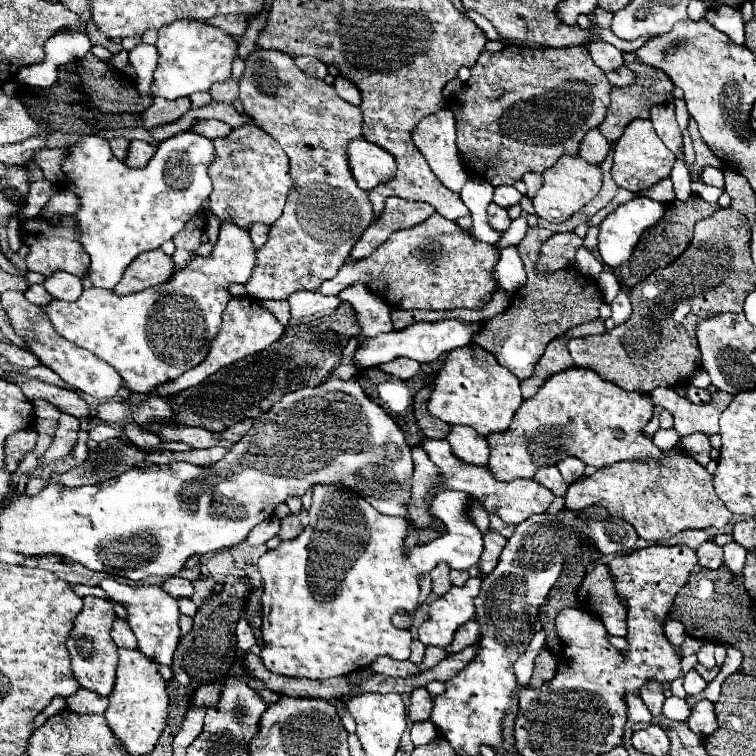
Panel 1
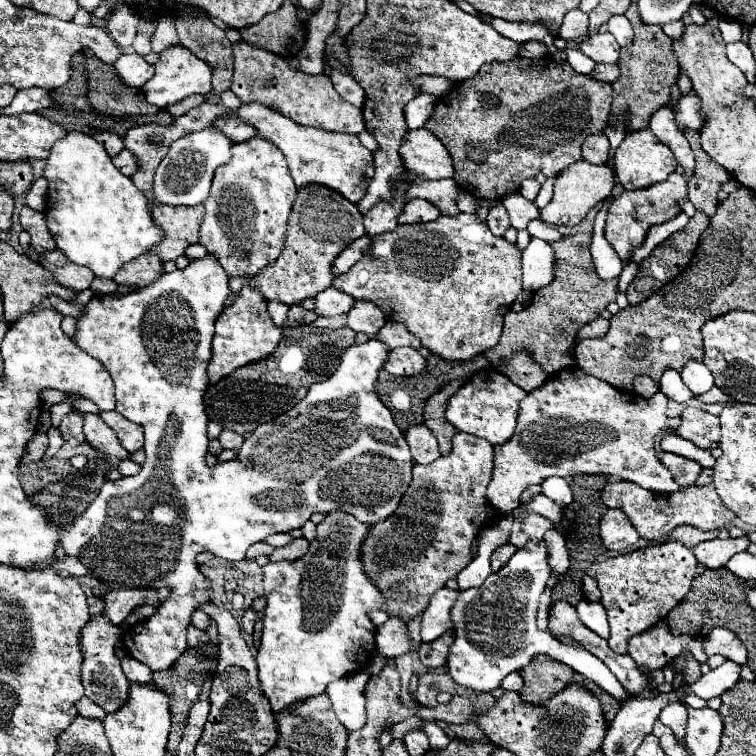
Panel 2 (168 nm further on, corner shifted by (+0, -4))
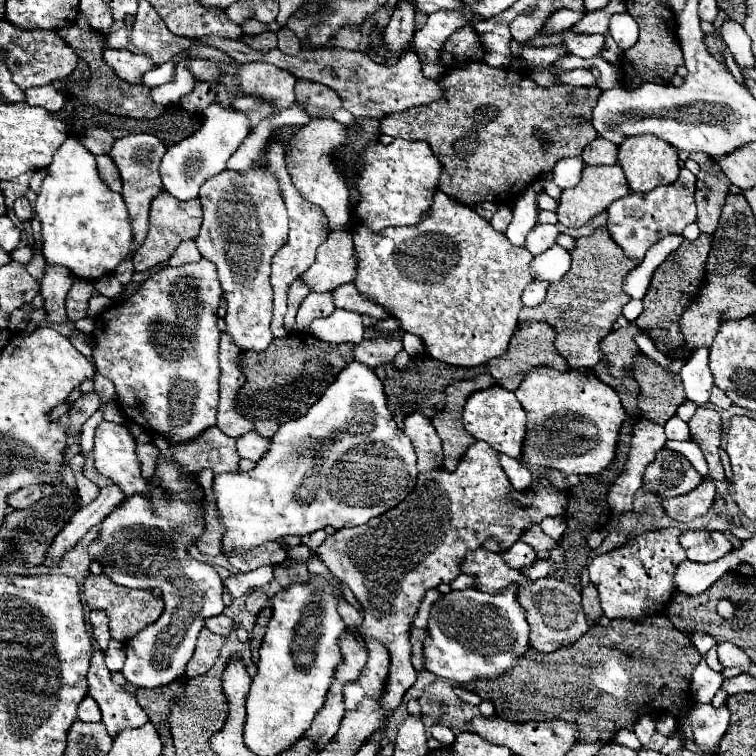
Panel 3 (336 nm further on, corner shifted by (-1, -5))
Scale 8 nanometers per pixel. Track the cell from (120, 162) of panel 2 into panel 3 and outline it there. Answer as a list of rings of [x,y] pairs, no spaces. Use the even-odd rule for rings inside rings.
[[[100,155],[100,157],[96,157],[96,165],[98,165],[100,179],[108,185],[108,189],[120,193],[122,191],[122,181],[120,181],[120,173],[118,173],[114,161],[108,155]]]

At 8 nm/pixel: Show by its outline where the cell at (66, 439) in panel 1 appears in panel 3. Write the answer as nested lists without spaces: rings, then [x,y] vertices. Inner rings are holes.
[[[90,391],[84,393],[70,409],[70,423],[68,423],[68,433],[78,433],[82,429],[82,425],[86,423],[86,419],[96,413],[100,409],[100,393],[98,391]]]

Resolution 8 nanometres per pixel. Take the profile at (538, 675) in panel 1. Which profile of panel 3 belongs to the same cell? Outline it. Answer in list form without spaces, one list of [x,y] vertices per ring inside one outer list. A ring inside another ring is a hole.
[[[654,615],[654,617],[646,617],[644,621],[632,621],[632,619],[614,619],[610,621],[610,625],[602,627],[602,625],[592,625],[588,629],[588,633],[576,641],[574,645],[568,645],[568,647],[562,647],[554,653],[538,653],[536,649],[528,649],[528,653],[524,653],[524,657],[520,657],[520,661],[508,669],[508,673],[504,673],[504,677],[496,677],[496,681],[476,681],[474,683],[474,693],[480,695],[482,701],[490,699],[494,703],[494,713],[502,719],[508,719],[512,723],[528,723],[528,721],[554,721],[554,719],[560,719],[560,721],[568,721],[568,723],[576,723],[578,725],[578,731],[580,731],[580,737],[578,741],[582,743],[596,743],[596,741],[612,741],[612,737],[616,735],[616,729],[634,729],[634,723],[642,717],[642,715],[652,715],[652,717],[658,717],[660,713],[670,713],[674,715],[676,719],[676,729],[684,735],[686,743],[684,743],[684,749],[690,749],[690,751],[696,751],[700,755],[700,749],[696,749],[696,743],[692,741],[692,727],[688,725],[688,709],[692,709],[692,705],[696,705],[692,693],[690,693],[690,679],[692,679],[692,671],[696,669],[696,665],[700,663],[702,655],[692,647],[690,639],[686,633],[678,631],[672,621],[666,617],[666,615]]]

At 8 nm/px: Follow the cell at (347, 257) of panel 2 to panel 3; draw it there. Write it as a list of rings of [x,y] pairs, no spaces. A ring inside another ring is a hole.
[[[332,231],[328,239],[320,245],[314,265],[302,275],[310,291],[326,293],[354,281],[356,261],[352,253],[352,235],[348,231]]]

